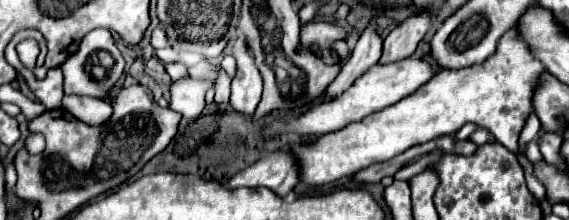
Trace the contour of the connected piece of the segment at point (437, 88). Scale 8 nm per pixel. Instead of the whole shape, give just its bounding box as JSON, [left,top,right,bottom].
[292,28,546,201]

